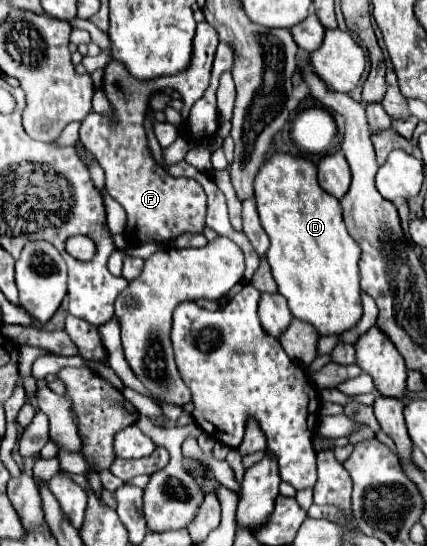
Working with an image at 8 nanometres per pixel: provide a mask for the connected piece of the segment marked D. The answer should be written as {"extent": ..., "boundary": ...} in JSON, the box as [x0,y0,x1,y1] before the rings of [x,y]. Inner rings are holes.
{"extent":[254,153,362,335],"boundary":[[[272,153],[258,169],[258,175],[254,179],[254,191],[260,223],[270,239],[268,263],[272,267],[272,275],[278,283],[280,293],[288,301],[292,315],[300,321],[314,325],[320,335],[342,335],[346,329],[352,329],[362,317],[358,283],[360,247],[346,231],[340,201],[320,189],[316,179],[316,165],[300,155]]]}

